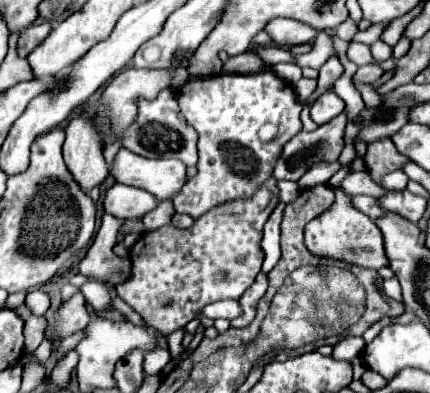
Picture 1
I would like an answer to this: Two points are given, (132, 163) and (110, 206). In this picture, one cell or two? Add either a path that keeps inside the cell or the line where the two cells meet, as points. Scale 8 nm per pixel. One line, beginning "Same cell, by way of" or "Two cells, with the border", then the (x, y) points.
Two cells, with the border (116, 182), (127, 184), (130, 186), (135, 186), (136, 188), (142, 188), (142, 190), (147, 190), (148, 192), (151, 192), (159, 201)

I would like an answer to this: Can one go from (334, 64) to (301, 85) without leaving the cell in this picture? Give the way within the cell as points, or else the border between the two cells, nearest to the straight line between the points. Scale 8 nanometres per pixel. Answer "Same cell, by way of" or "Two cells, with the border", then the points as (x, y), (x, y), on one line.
Two cells, with the border (304, 104), (305, 101), (312, 95), (314, 90), (316, 90), (317, 80)

